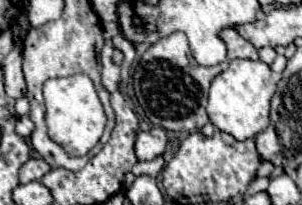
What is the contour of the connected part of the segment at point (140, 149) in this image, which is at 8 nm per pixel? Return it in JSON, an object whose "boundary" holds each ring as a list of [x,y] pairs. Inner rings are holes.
{"boundary":[[[154,126],[148,132],[138,132],[134,144],[138,160],[152,160],[164,154],[164,148],[166,148],[166,134],[160,126]]]}

